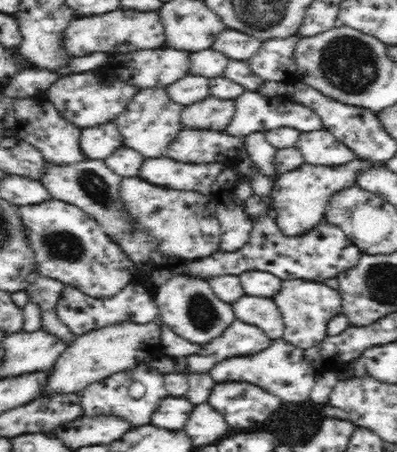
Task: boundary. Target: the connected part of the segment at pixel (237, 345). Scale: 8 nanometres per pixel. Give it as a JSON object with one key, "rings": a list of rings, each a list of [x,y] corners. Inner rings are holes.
{"rings":[[[236,320],[234,326],[224,330],[218,342],[210,342],[204,346],[202,356],[188,356],[178,358],[178,364],[184,368],[190,368],[196,372],[206,372],[212,366],[234,358],[234,356],[246,356],[256,354],[270,346],[271,338],[257,326],[246,324],[242,320]]]}

